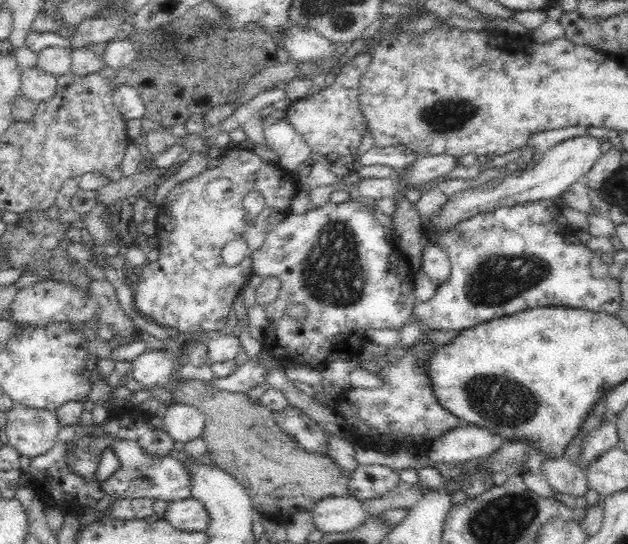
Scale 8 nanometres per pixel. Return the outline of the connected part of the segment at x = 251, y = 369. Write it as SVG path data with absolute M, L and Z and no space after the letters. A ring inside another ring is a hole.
M251 359L247 363L240 365L231 375L227 377L214 377L209 384L211 387L219 391L226 391L231 393L245 394L257 385L265 382L265 371L262 371L261 364Z

